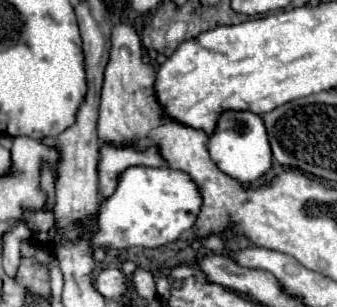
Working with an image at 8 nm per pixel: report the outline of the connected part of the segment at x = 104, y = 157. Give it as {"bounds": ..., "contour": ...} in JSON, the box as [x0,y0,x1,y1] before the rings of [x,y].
{"bounds":[97,144,165,198],"contour":[[[101,144],[101,158],[99,158],[99,166],[97,166],[97,180],[99,180],[99,196],[101,198],[109,198],[119,182],[119,176],[131,168],[131,166],[163,166],[165,160],[159,154],[159,146],[147,146],[145,150],[137,150],[133,144]]]}

